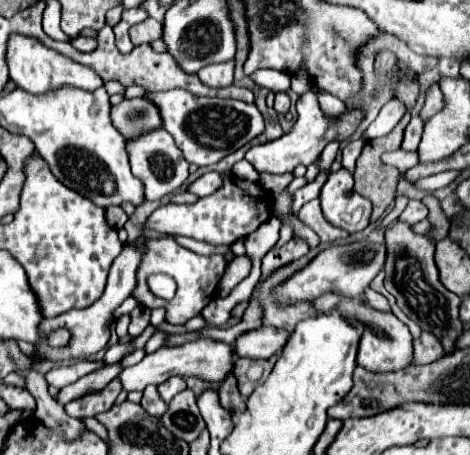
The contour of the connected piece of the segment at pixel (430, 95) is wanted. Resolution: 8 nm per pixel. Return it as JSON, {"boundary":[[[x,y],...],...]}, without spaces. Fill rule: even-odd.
{"boundary":[[[435,86],[435,88],[431,88],[429,92],[427,92],[427,100],[425,100],[425,106],[423,106],[423,110],[421,110],[421,118],[423,120],[429,120],[435,112],[439,112],[443,108],[443,94],[441,94],[441,90]]]}

